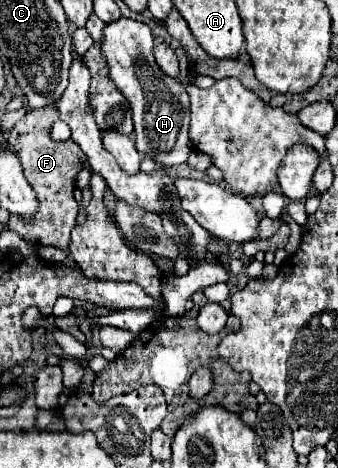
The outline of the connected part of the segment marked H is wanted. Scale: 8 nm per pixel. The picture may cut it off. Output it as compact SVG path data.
M121 17L103 27L101 51L107 59L107 75L127 97L135 123L135 147L139 153L155 159L163 167L181 165L191 153L189 129L189 95L185 87L167 77L153 57L151 29L135 19Z

